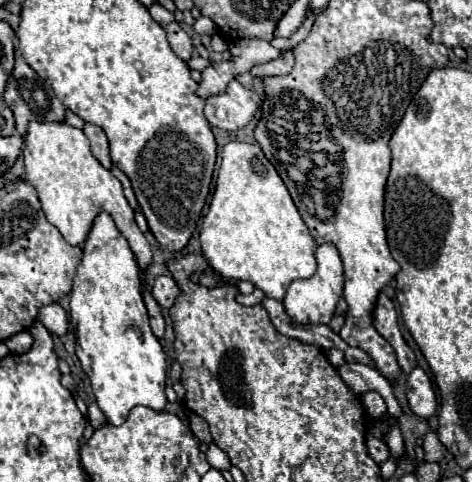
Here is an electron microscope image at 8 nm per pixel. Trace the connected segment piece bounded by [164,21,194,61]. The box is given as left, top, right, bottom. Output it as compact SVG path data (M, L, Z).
M174 21L174 23L168 23L166 27L166 33L168 33L168 43L172 47L172 51L182 59L182 61L188 61L190 55L192 55L192 39L190 35Z

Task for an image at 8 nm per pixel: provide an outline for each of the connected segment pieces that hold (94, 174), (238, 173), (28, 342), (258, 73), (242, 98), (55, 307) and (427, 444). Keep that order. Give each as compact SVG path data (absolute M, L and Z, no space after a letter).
M32 121L26 135L24 149L24 169L26 181L38 191L38 199L42 203L42 211L46 219L58 227L62 237L76 247L82 247L86 235L92 227L92 221L98 213L108 213L120 233L130 243L130 249L140 267L140 277L144 279L144 271L152 261L152 251L134 221L134 211L128 207L124 199L120 181L104 167L100 167L98 159L90 153L88 137L82 129L70 127L68 123L36 123Z
M226 143L208 215L202 219L200 243L202 255L222 277L250 281L278 301L292 281L316 273L316 241L258 143Z
M20 331L20 333L12 335L10 339L6 339L4 343L12 353L26 353L26 351L30 351L30 347L34 343L34 337L32 337L30 331Z
M286 49L280 59L274 59L270 63L264 65L256 65L252 67L252 75L254 77L272 77L272 75L288 75L292 71L294 65L294 55L290 49Z
M232 79L224 95L206 99L204 115L210 125L220 127L224 131L236 131L252 121L260 103L262 99L258 93L244 89L236 79Z
M58 303L42 307L38 313L38 321L54 335L64 335L68 331L68 315Z
M428 431L424 437L424 459L430 463L438 463L444 457L444 445L440 443L434 431Z

